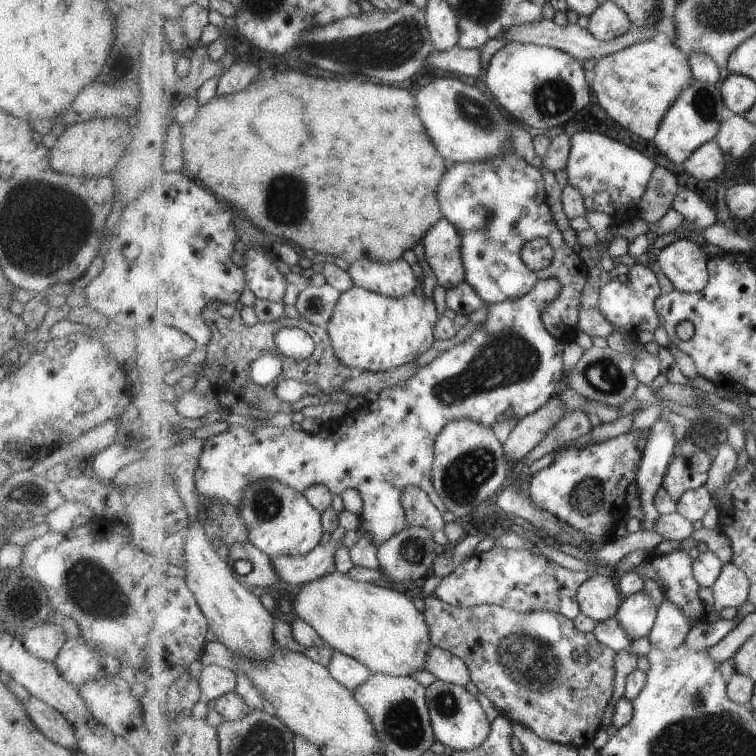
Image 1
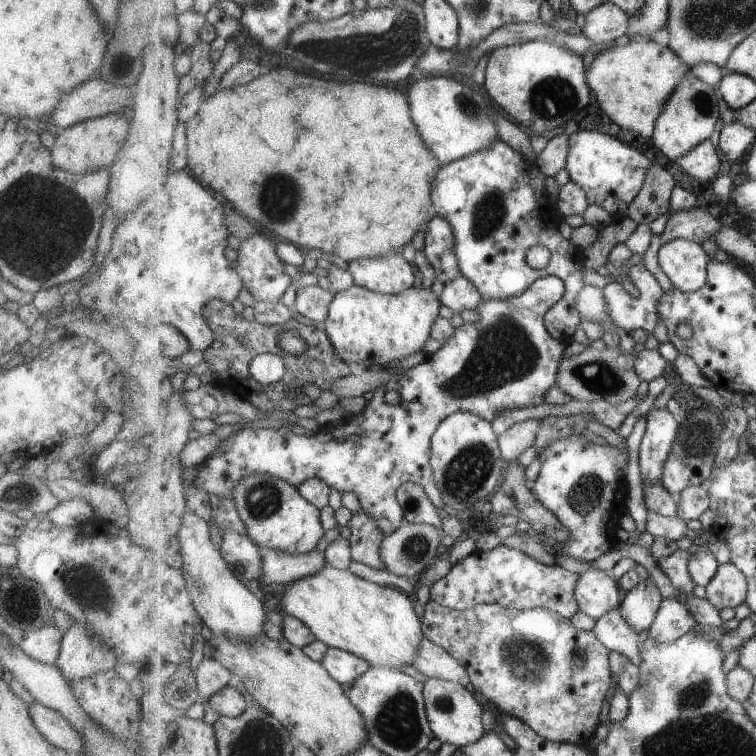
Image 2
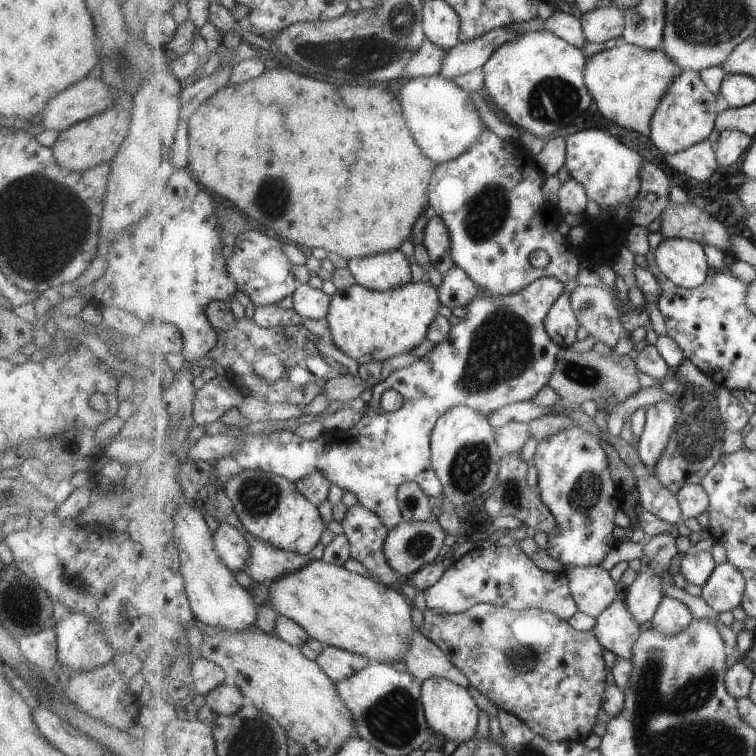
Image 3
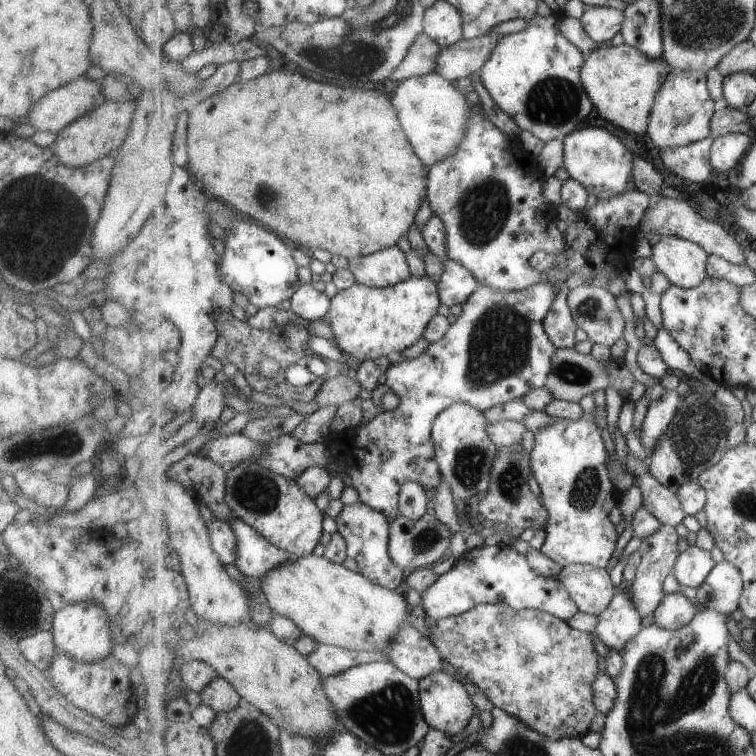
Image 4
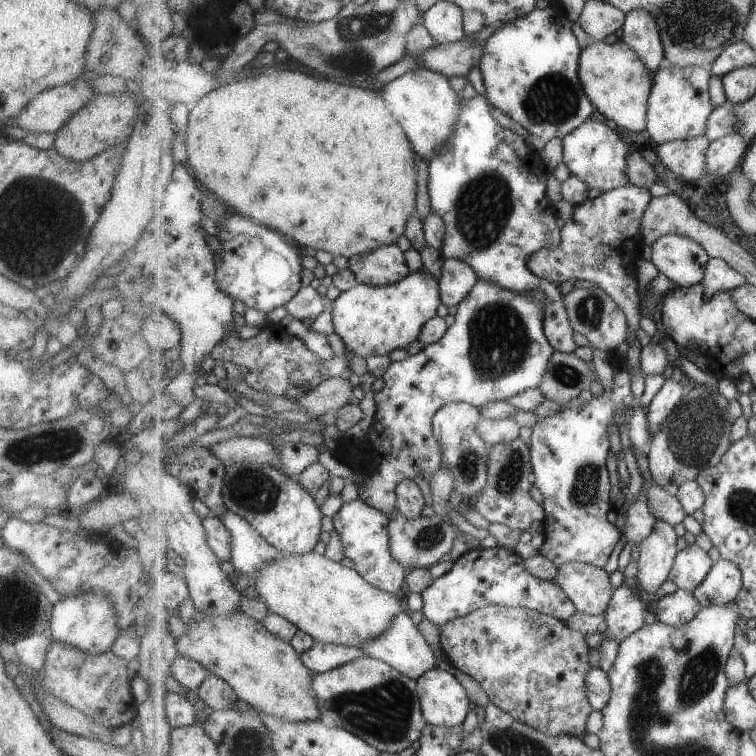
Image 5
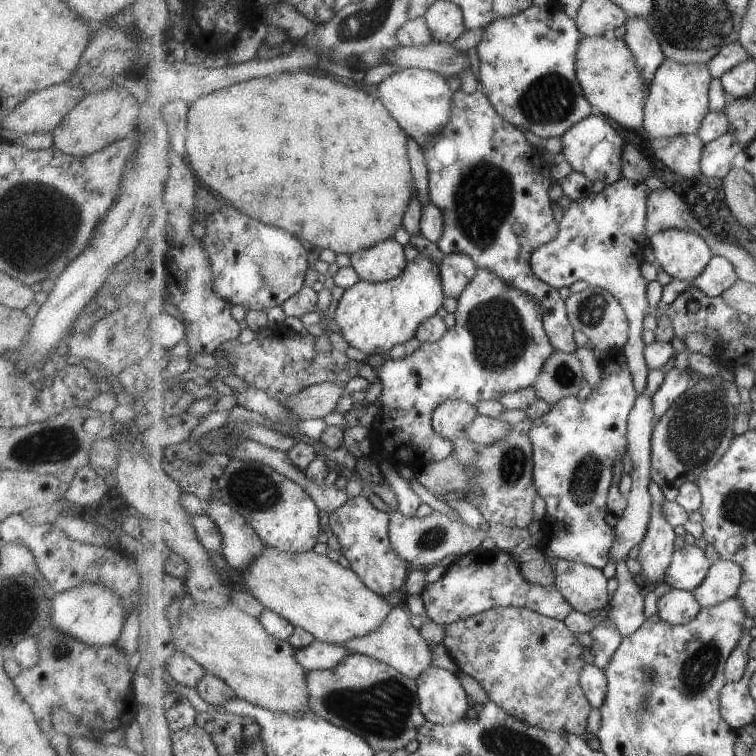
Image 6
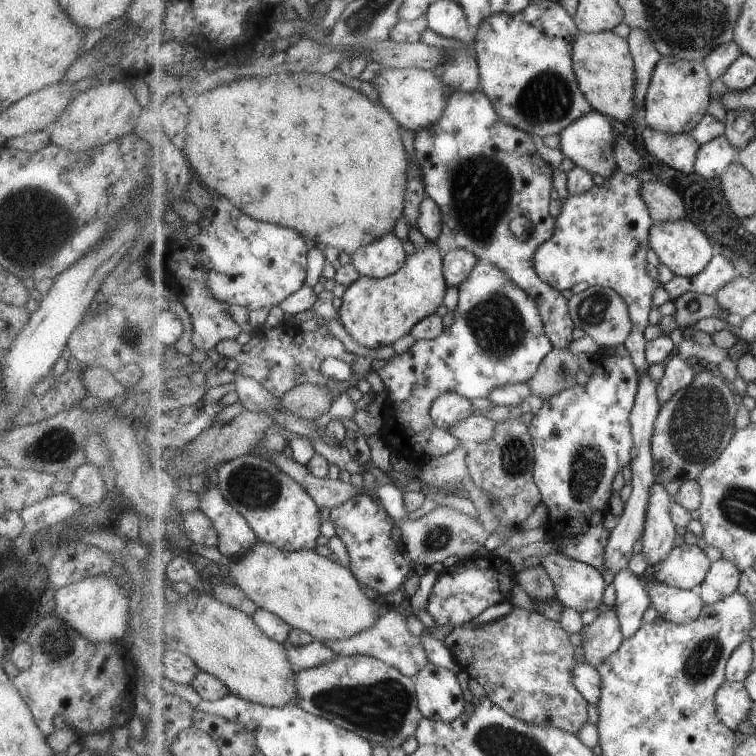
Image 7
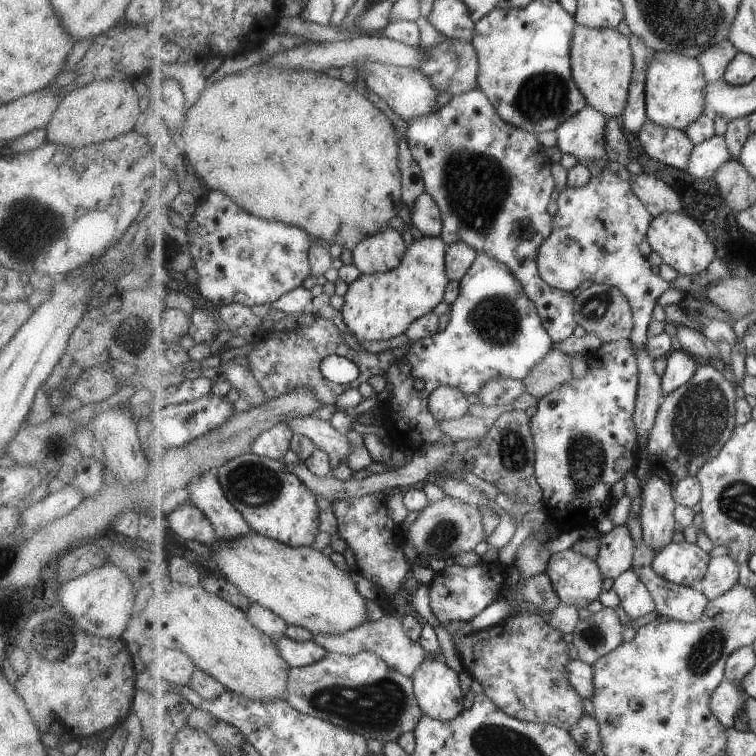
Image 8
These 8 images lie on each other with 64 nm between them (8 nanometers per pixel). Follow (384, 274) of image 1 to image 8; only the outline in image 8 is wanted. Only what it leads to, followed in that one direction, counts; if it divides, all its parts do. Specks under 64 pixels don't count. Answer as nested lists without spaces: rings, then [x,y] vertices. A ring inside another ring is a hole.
[[[389,228],[369,236],[352,252],[353,262],[365,274],[379,274],[396,269],[407,252],[399,230]]]

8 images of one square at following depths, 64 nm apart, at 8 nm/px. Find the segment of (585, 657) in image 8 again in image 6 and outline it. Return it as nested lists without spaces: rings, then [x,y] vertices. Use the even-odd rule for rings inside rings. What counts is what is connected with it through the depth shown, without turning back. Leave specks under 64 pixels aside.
[[[609,617],[601,620],[590,632],[590,636],[594,641],[591,647],[594,664],[602,669],[607,668],[611,664],[615,654],[617,654],[624,636],[621,636],[617,624]]]

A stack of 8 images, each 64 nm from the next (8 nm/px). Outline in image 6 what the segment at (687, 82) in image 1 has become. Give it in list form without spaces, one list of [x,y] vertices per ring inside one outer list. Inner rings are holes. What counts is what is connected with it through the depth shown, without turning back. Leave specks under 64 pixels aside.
[[[583,37],[577,52],[577,74],[585,96],[596,112],[625,128],[644,128],[646,98],[651,84],[645,82],[644,71],[624,38]]]

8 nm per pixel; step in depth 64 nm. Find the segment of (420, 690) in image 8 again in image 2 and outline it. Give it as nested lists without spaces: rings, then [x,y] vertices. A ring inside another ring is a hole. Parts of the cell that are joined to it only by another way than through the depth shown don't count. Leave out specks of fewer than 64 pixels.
[[[430,678],[424,684],[424,698],[433,732],[443,743],[450,743],[457,749],[464,749],[479,742],[486,735],[481,722],[483,708],[465,686],[448,680]]]

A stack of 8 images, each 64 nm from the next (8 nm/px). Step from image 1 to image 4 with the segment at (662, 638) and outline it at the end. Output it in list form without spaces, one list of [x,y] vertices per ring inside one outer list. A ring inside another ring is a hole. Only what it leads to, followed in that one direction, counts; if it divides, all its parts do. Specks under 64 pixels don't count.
[[[665,594],[655,612],[654,622],[667,630],[679,630],[696,617],[697,604],[697,600],[687,598],[685,594]]]

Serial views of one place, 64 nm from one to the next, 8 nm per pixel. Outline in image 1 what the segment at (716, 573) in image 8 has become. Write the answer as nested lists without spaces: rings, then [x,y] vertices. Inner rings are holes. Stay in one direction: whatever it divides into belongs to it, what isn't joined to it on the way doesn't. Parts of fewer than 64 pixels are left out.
[[[726,563],[721,576],[717,578],[712,589],[714,592],[713,608],[719,612],[723,608],[734,606],[738,609],[749,600],[751,583],[744,570],[735,563]]]

